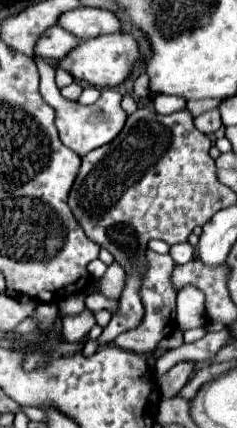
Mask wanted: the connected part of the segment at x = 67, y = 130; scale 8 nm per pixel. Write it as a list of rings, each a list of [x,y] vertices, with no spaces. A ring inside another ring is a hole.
[[[36,59],[38,63],[38,71],[40,71],[40,95],[44,97],[44,101],[48,105],[52,105],[56,109],[56,127],[60,133],[60,141],[70,147],[74,153],[78,153],[80,157],[84,157],[86,153],[90,153],[92,149],[98,149],[106,143],[110,143],[120,129],[126,123],[126,113],[120,107],[122,95],[114,89],[102,89],[100,99],[94,105],[80,105],[80,103],[72,103],[60,95],[56,95],[56,69],[52,65],[46,65],[42,59]]]

